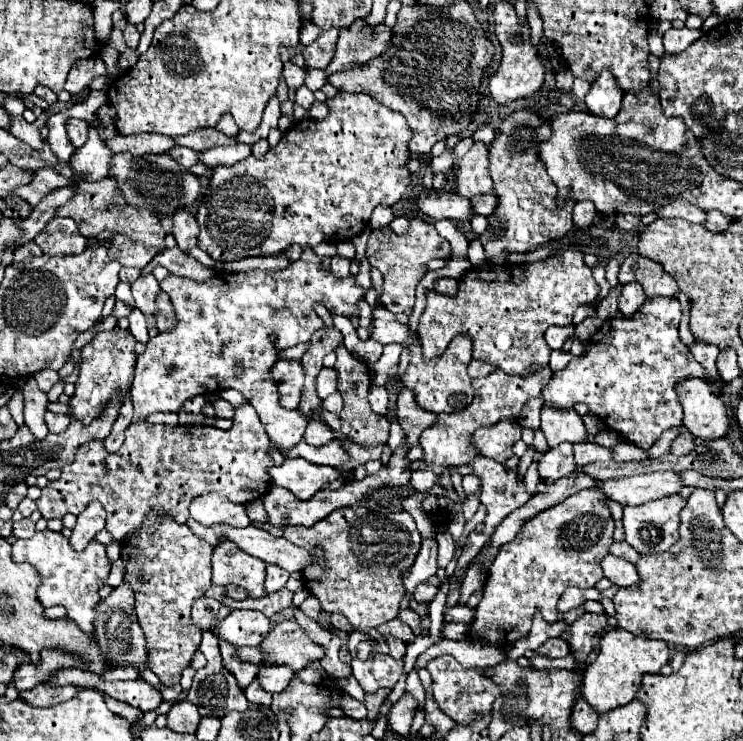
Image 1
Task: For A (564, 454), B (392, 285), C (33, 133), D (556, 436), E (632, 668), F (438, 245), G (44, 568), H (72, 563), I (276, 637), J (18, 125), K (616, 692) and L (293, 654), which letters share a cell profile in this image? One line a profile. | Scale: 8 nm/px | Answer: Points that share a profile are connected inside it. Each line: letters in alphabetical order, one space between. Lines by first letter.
A
B F
C J
D
E K
G H
I L

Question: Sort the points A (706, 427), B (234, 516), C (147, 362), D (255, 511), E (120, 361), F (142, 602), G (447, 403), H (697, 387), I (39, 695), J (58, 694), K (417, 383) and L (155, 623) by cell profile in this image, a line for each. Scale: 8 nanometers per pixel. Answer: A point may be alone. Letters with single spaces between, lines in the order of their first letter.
A H
B
C
D
E
F L
G K
I J

